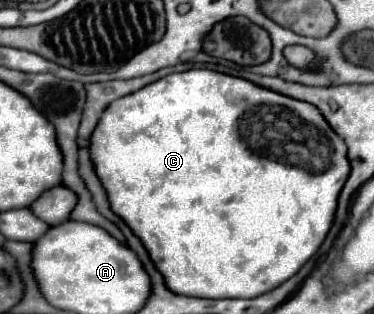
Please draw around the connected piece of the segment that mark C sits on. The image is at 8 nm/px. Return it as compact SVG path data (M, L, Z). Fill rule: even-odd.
M207 68L169 74L133 94L113 100L101 112L97 128L93 130L91 140L89 140L89 156L93 162L95 174L107 192L111 210L121 220L125 220L125 224L133 230L133 234L147 248L149 258L153 260L155 268L161 272L161 276L165 280L165 286L175 294L193 296L193 298L213 298L213 296L255 298L263 292L273 290L275 286L281 286L287 278L297 274L299 268L317 252L317 248L321 246L321 242L325 240L325 236L333 224L339 190L343 188L347 174L349 174L349 162L347 162L345 152L347 152L345 142L331 130L331 126L325 122L325 118L313 104L261 88L249 80L227 76L227 74L221 74L215 70L207 70ZM247 112L255 112L255 116L249 118L247 132L245 132L241 118ZM263 138L267 142L265 148L253 146L253 144L263 142Z

